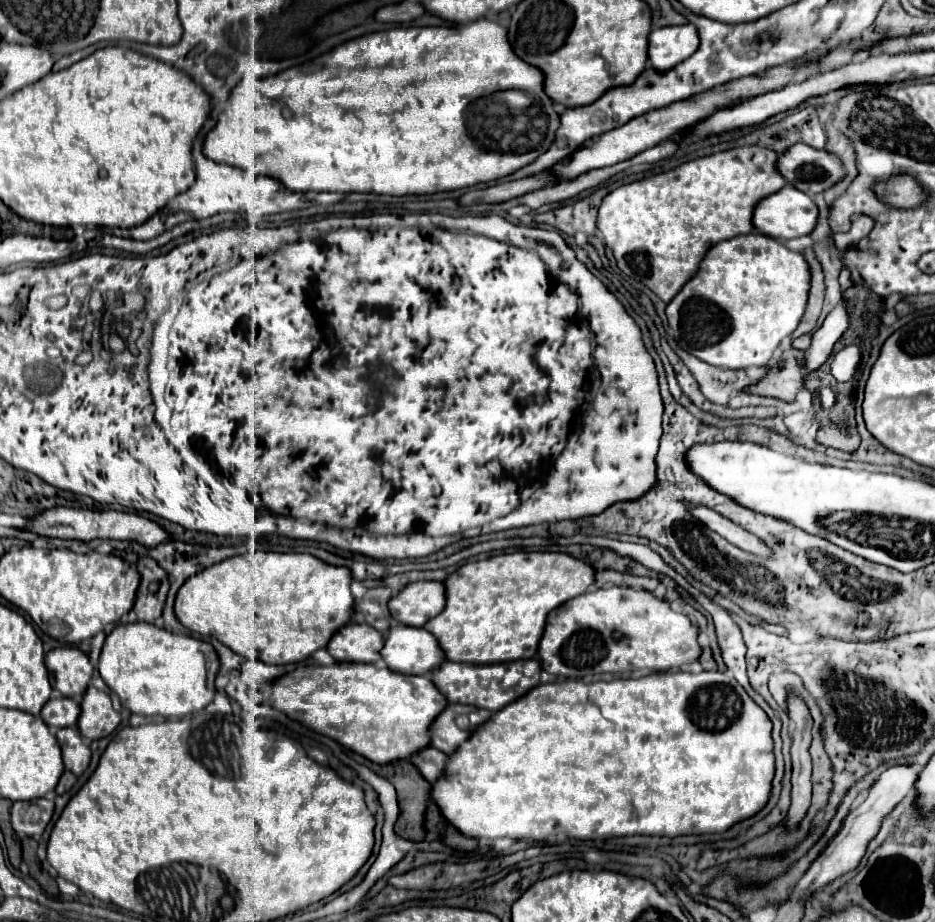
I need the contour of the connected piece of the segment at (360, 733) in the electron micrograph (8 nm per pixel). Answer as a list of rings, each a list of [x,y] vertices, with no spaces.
[[[332,664],[332,666],[304,666],[274,680],[270,688],[262,692],[264,702],[284,712],[288,718],[298,720],[306,728],[324,734],[356,754],[366,756],[376,764],[388,764],[394,760],[410,760],[414,752],[422,752],[432,744],[430,726],[446,708],[448,700],[442,696],[428,676],[406,676],[392,672],[386,666],[374,664]]]

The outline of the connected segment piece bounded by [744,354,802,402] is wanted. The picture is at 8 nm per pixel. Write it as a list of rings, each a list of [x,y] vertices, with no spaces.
[[[800,354],[790,360],[780,360],[776,366],[768,370],[768,374],[758,380],[756,384],[744,388],[748,394],[756,396],[770,396],[784,402],[794,402],[796,392],[802,388],[802,372],[800,372]]]

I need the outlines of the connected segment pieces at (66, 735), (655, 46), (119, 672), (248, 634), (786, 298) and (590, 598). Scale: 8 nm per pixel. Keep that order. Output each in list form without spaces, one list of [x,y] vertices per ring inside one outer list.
[[[62,728],[56,732],[58,744],[62,748],[62,758],[64,758],[64,768],[70,770],[72,774],[80,776],[88,764],[90,764],[90,748],[82,742],[82,736],[78,728]]]
[[[694,24],[664,26],[650,32],[648,58],[656,70],[668,70],[674,64],[690,58],[700,46]]]
[[[136,622],[136,624],[122,624],[116,626],[102,648],[100,654],[100,664],[98,664],[100,676],[108,684],[112,692],[116,692],[122,700],[124,706],[128,706],[134,714],[144,714],[144,716],[186,716],[192,712],[198,712],[206,708],[216,694],[214,680],[218,676],[220,664],[218,664],[218,654],[214,652],[212,644],[190,638],[190,636],[180,636],[172,634],[164,628],[158,628],[154,624],[146,622]]]
[[[252,550],[242,556],[198,572],[186,580],[176,596],[176,616],[192,632],[212,636],[232,648],[236,654],[260,660],[266,664],[294,664],[310,658],[316,650],[326,648],[330,638],[346,624],[352,622],[354,596],[350,592],[352,572],[344,566],[332,566],[310,554],[280,554]]]
[[[758,232],[736,236],[714,244],[702,258],[692,280],[686,282],[686,286],[682,286],[682,290],[668,302],[668,326],[678,346],[706,364],[730,370],[768,366],[780,340],[796,330],[804,314],[808,300],[808,280],[810,272],[802,254],[788,250],[782,242]]]
[[[608,588],[586,592],[558,606],[548,616],[544,636],[538,648],[542,670],[564,678],[584,678],[610,673],[623,679],[636,679],[652,672],[668,672],[670,668],[680,668],[698,660],[700,654],[702,648],[698,644],[698,628],[690,622],[690,618],[674,612],[666,600],[658,600],[652,592],[634,588]]]

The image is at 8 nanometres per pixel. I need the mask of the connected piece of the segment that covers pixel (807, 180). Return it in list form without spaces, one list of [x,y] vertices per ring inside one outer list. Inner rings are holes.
[[[794,144],[776,160],[776,170],[790,186],[814,196],[836,184],[844,170],[840,160],[826,150],[814,150],[806,144]]]

